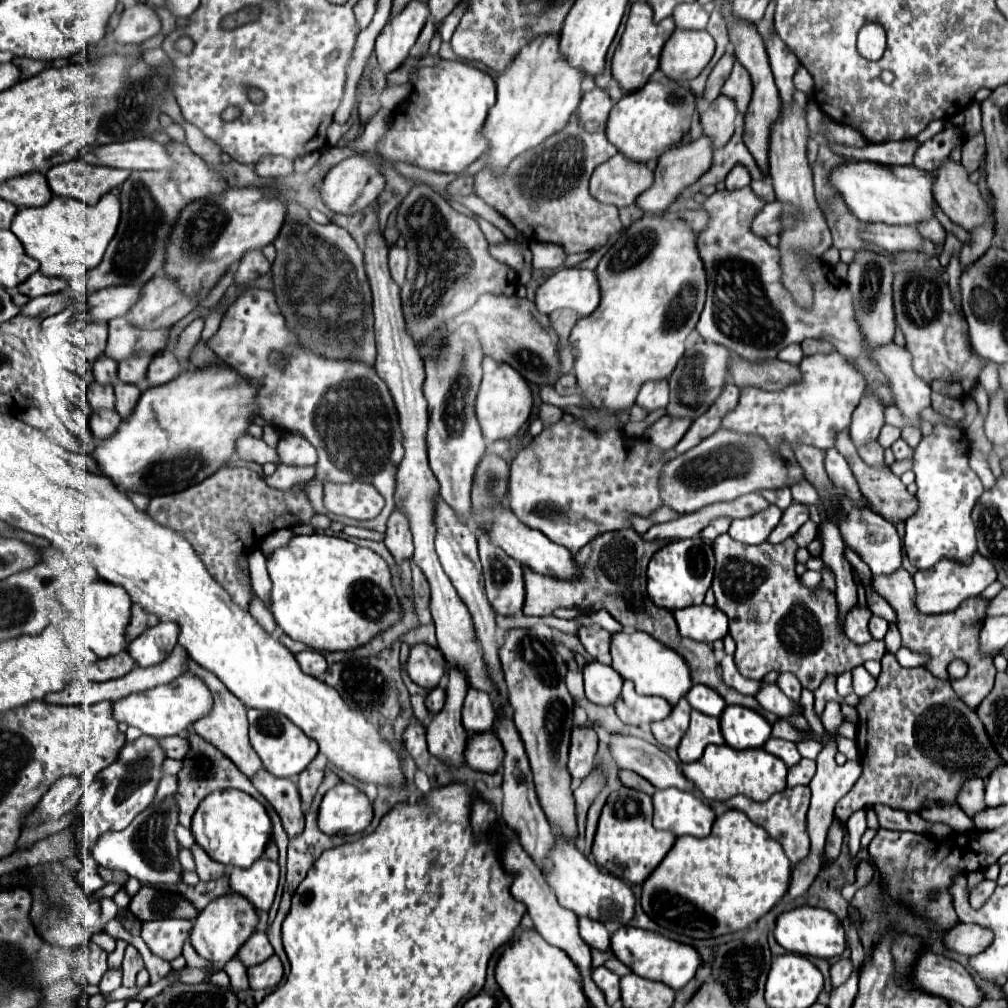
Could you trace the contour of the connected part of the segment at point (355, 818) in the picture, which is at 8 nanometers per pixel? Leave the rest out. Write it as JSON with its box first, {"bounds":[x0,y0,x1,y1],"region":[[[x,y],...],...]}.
{"bounds":[318,783,372,835],"region":[[[338,783],[332,787],[318,809],[318,827],[326,835],[362,833],[372,821],[372,805],[368,797],[354,785]]]}

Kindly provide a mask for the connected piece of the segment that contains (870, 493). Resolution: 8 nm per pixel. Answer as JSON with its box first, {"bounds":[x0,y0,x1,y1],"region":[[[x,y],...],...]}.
{"bounds":[836,431,918,523],"region":[[[846,431],[846,433],[840,433],[840,437],[836,439],[836,449],[838,449],[838,451],[844,455],[844,459],[848,461],[848,465],[850,465],[850,469],[852,469],[852,473],[854,473],[858,485],[860,485],[860,491],[862,491],[862,495],[864,495],[864,499],[866,499],[866,503],[868,503],[868,507],[870,507],[872,511],[880,513],[880,515],[882,515],[884,519],[888,519],[890,523],[904,521],[904,519],[908,519],[908,517],[916,511],[918,501],[916,501],[914,495],[908,493],[908,489],[906,489],[906,485],[900,481],[900,477],[892,475],[892,471],[890,471],[888,467],[886,467],[886,469],[868,467],[868,465],[860,459],[860,455],[856,453],[856,447],[854,447],[854,455],[852,455],[852,441],[850,441],[848,431]]]}

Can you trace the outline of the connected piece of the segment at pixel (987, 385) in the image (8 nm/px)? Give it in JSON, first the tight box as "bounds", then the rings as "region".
{"bounds":[980,363,1000,393],"region":[[[988,363],[984,367],[984,373],[980,375],[980,385],[986,389],[986,393],[996,393],[1000,389],[1000,379],[998,379],[998,367],[994,363]]]}

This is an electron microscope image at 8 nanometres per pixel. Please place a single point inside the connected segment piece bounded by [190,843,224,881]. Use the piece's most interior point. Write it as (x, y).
(207, 869)

